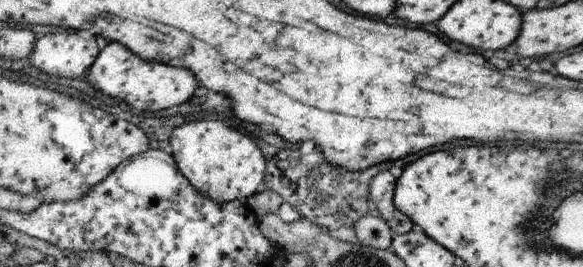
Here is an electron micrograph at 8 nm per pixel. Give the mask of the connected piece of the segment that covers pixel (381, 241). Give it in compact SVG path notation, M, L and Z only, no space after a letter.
M366 215L354 223L358 242L375 249L389 249L392 244L392 230L382 217Z

